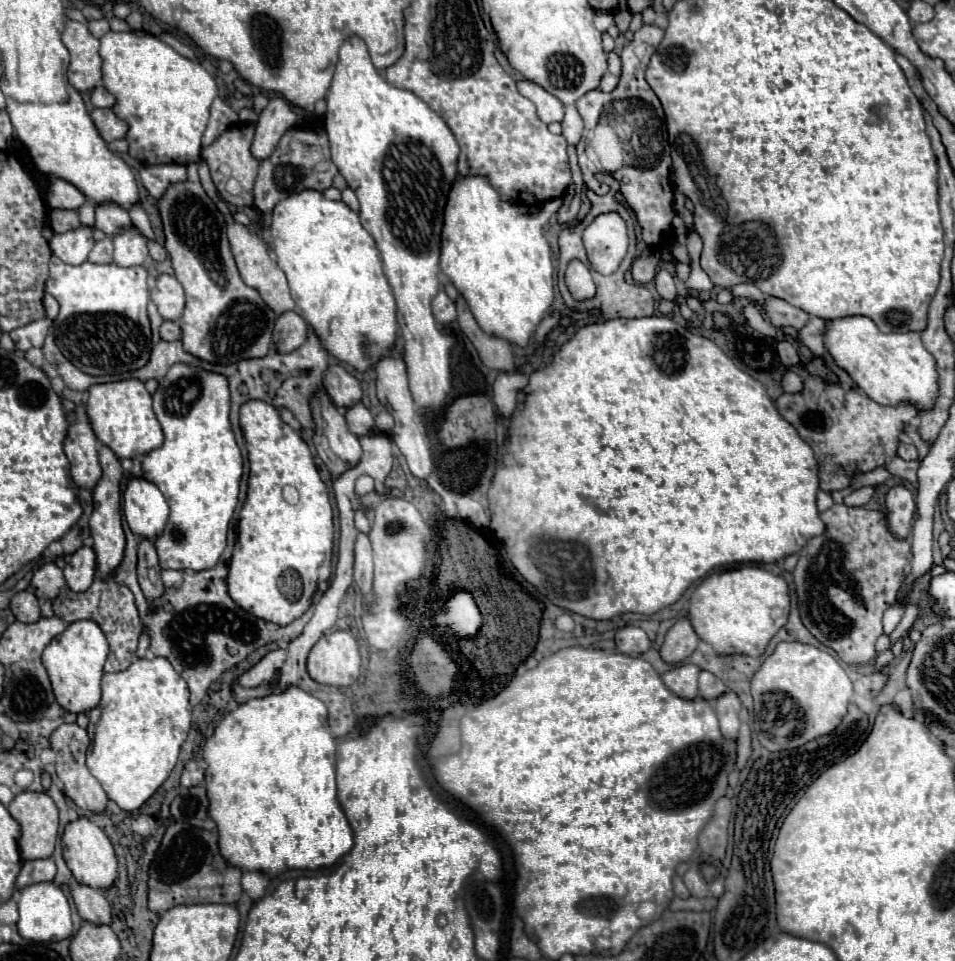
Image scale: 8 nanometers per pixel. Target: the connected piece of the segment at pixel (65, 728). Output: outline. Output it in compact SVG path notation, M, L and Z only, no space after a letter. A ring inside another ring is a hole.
M61 724L53 736L51 736L51 748L55 750L57 758L55 758L55 770L59 780L65 784L65 794L81 808L81 810L89 810L93 814L103 814L107 808L107 794L103 792L101 784L91 776L87 764L85 764L85 754L89 748L89 736L87 730L79 728L77 724Z

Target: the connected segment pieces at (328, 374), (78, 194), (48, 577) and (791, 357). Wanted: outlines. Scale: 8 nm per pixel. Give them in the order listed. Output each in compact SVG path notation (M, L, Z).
M331 364L325 370L323 386L337 406L351 406L351 404L359 402L363 396L359 380L339 364Z
M55 178L51 188L47 190L47 204L51 204L51 208L77 210L83 202L87 202L87 196L67 180Z
M43 564L31 580L31 590L33 594L45 602L45 600L53 600L63 588L65 588L65 578L63 572L55 566L55 564Z
M781 340L781 342L777 342L777 354L779 354L781 362L783 362L787 368L799 364L799 356L797 356L795 344L793 344L791 340Z

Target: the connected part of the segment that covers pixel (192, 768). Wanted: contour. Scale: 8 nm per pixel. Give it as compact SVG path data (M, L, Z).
M191 760L191 762L187 762L187 764L185 764L183 776L181 776L181 786L183 786L183 788L197 786L197 784L201 784L201 782L203 782L203 778L205 778L203 770L199 768L199 764L197 764L195 760Z

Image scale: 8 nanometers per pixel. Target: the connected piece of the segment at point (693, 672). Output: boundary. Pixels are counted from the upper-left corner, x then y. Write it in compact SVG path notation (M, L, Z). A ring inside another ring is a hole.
M679 664L669 672L661 674L661 680L667 684L671 692L683 698L697 698L697 676L699 668L695 664Z

